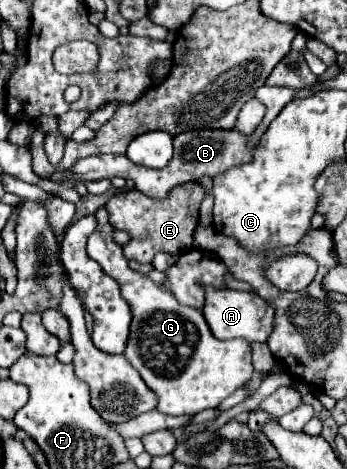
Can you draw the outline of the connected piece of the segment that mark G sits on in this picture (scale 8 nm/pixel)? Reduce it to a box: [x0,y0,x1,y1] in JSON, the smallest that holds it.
[88,208,254,416]

